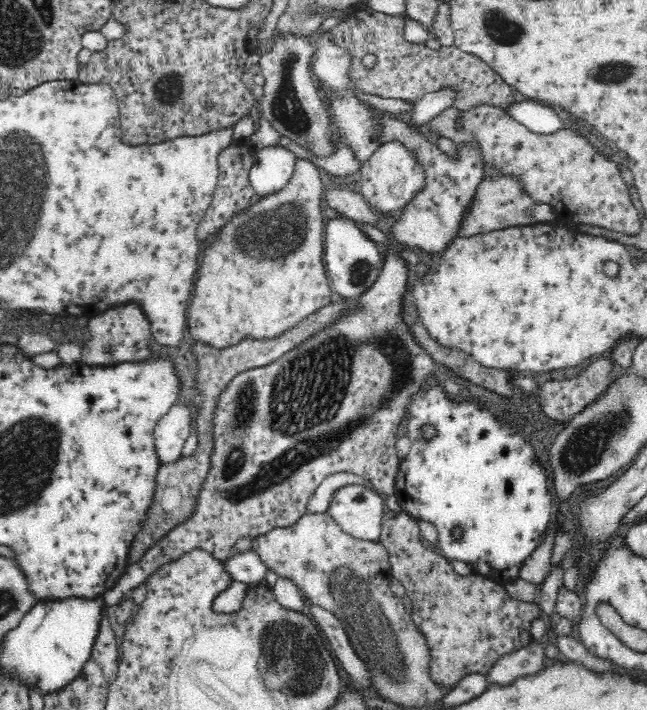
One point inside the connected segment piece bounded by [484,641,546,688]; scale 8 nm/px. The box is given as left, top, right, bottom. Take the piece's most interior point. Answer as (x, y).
(528, 661)

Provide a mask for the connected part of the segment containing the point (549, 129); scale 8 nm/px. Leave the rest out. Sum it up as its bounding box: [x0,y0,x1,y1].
[508,101,563,134]

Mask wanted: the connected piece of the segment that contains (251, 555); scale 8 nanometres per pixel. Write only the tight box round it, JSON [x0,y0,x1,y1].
[224,550,269,583]

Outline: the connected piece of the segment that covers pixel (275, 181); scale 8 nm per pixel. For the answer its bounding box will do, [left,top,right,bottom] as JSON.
[248,145,297,202]

